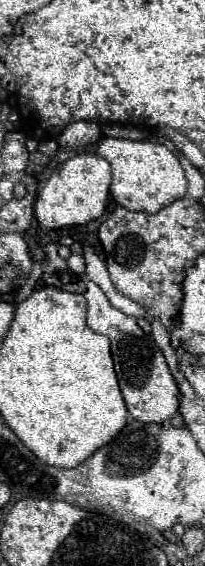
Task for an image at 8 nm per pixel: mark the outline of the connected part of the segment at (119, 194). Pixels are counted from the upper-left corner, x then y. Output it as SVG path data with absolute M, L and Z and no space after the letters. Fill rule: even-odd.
M103 138L97 152L109 160L113 168L111 192L115 200L129 210L157 212L167 204L183 198L189 188L189 180L177 160L177 156L159 142L129 140L129 138Z

